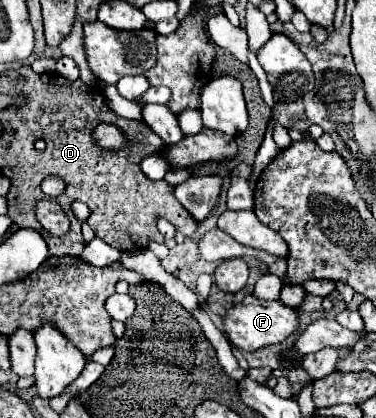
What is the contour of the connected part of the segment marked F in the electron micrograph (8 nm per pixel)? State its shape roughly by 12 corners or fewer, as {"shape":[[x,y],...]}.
{"shape":[[247,295],[225,315],[227,339],[243,351],[285,341],[297,309]]}

